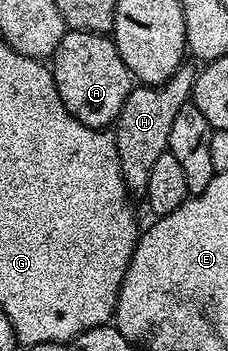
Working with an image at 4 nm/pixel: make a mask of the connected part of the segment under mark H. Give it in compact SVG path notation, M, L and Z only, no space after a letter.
M184 62L163 84L132 87L125 106L121 106L113 135L128 193L146 193L149 174L157 158L161 158L161 154L167 151L169 126L173 126L173 118L177 118L177 110L181 110L181 106L192 99L197 75L197 68L194 66L196 67L194 63Z

